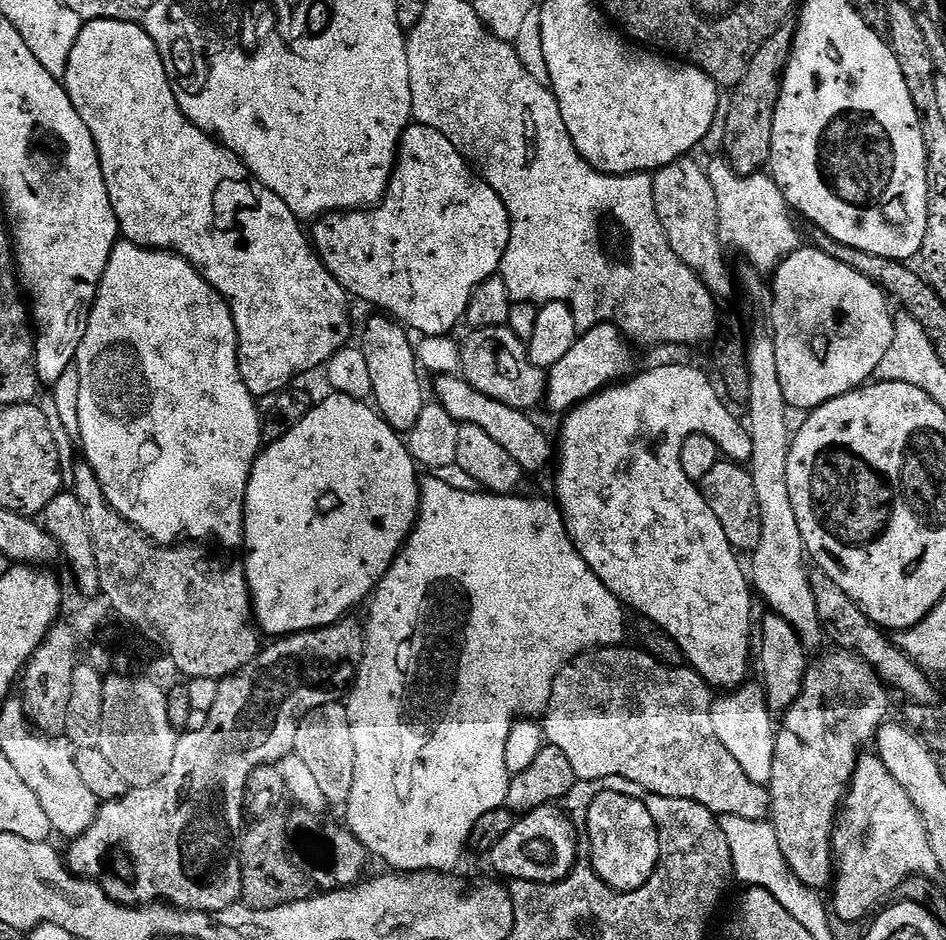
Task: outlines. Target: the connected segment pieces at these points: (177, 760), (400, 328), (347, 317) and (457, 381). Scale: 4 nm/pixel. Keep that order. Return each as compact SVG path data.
M345 618L337 624L331 624L325 628L315 628L309 632L294 632L291 636L282 636L271 641L269 646L261 647L259 654L242 670L238 670L232 676L227 676L220 681L218 686L218 698L214 706L209 710L207 725L201 731L185 731L176 741L174 750L174 762L170 766L170 771L166 778L158 778L145 788L132 788L120 800L109 800L101 803L100 813L96 815L96 821L82 835L76 837L67 845L66 863L74 875L83 876L90 880L95 880L100 885L100 889L107 894L110 899L117 900L119 904L129 906L139 906L142 904L155 904L157 902L167 902L175 908L185 908L186 910L198 910L199 912L217 912L226 910L230 906L241 903L242 900L242 866L240 865L240 837L246 827L246 809L244 799L248 789L248 779L258 766L267 764L279 765L281 760L293 755L296 750L296 739L298 738L298 726L310 710L318 706L335 704L343 701L346 696L346 689L355 681L356 675L360 672L360 664L364 660L364 645L366 643L366 628L353 618Z
M387 314L372 315L376 316L369 318L368 325L364 328L364 341L362 341L362 347L366 354L366 363L370 370L371 399L374 401L376 411L383 416L387 424L395 425L397 423L396 420L411 422L418 418L418 414L422 414L426 397L424 397L424 384L420 381L422 372L418 367L416 349L413 341L408 341L408 336L410 337L409 329Z
M89 20L81 27L78 42L74 42L74 50L68 55L68 69L62 77L62 83L70 102L74 102L74 110L86 122L90 134L94 138L94 146L98 150L98 158L102 166L102 178L106 178L106 190L110 194L110 206L114 206L114 214L118 218L120 235L129 244L137 244L143 248L155 248L161 252L174 252L190 261L202 274L202 278L211 288L215 288L218 295L232 307L234 326L240 343L240 373L250 390L250 394L257 398L275 397L293 383L295 376L303 372L312 372L315 368L323 369L328 360L338 350L342 350L349 343L348 335L352 332L352 316L348 313L350 297L344 287L330 274L330 270L321 262L316 249L309 237L302 229L301 221L258 178L252 174L244 163L236 157L229 148L225 148L219 140L194 126L186 118L186 114L178 106L174 98L174 90L170 86L170 78L166 74L166 66L162 62L162 54L158 54L158 46L154 46L154 38L139 23L131 20Z
M440 374L435 377L436 396L435 399L460 424L473 424L478 426L478 430L486 430L514 462L523 468L525 473L540 472L548 464L548 459L553 459L554 444L548 441L548 436L531 420L528 412L520 412L517 408L506 406L502 402L494 402L494 398L486 398L474 386L470 386L468 381L460 374Z

